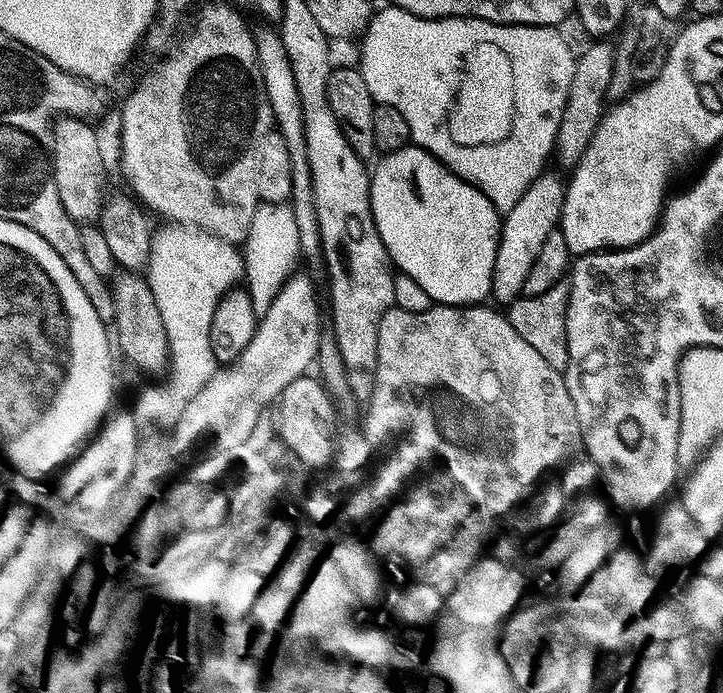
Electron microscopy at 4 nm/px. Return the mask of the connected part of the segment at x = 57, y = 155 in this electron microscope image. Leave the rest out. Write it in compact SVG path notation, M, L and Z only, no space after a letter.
M67 114L61 115L52 125L50 141L50 163L52 177L58 186L58 198L66 206L66 214L77 224L83 226L99 221L100 210L104 207L104 152L100 140L91 128L89 121Z

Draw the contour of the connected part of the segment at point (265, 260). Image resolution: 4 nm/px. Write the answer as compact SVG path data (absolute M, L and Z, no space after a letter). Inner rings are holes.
M262 202L254 212L250 231L242 245L244 284L258 320L266 316L278 290L295 271L294 260L299 259L299 248L298 226L291 205Z

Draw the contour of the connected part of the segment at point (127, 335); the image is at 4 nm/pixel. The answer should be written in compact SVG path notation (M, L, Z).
M120 270L111 277L110 287L114 298L114 340L118 352L125 356L134 367L148 378L160 378L168 371L168 339L166 326L162 326L162 313L147 279L140 272Z

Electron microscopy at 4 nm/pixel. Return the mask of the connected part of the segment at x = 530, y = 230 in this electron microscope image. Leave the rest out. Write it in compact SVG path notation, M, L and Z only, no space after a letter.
M559 171L556 172L541 172L538 178L534 178L534 182L530 182L526 194L522 194L522 198L514 202L514 210L503 213L490 293L491 299L497 300L497 305L507 306L521 296L526 284L526 274L530 274L530 266L534 266L534 258L538 258L538 250L542 250L546 234L557 231L560 214L564 211L566 180L559 176Z

